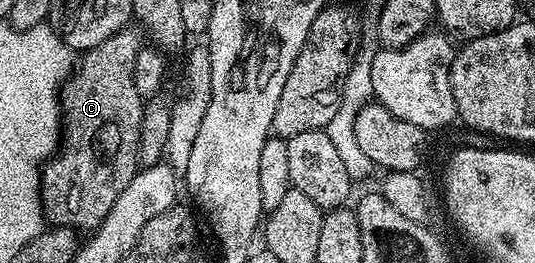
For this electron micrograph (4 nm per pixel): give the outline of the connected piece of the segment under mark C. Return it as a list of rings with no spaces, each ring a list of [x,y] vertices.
[[[126,27],[120,29],[115,35],[111,35],[111,39],[103,39],[103,43],[99,43],[99,47],[91,47],[84,50],[80,54],[79,60],[76,62],[75,68],[69,74],[68,79],[64,81],[59,90],[59,104],[61,106],[61,116],[63,118],[63,140],[56,153],[45,162],[41,171],[41,204],[45,207],[46,218],[54,226],[67,225],[74,231],[92,231],[103,223],[103,219],[111,211],[111,207],[115,207],[115,199],[119,199],[119,191],[123,191],[123,187],[127,187],[127,183],[131,183],[131,179],[135,176],[139,168],[137,156],[139,155],[139,131],[143,123],[143,115],[145,114],[146,102],[139,95],[139,91],[135,87],[135,55],[143,48],[142,30],[135,27]]]

